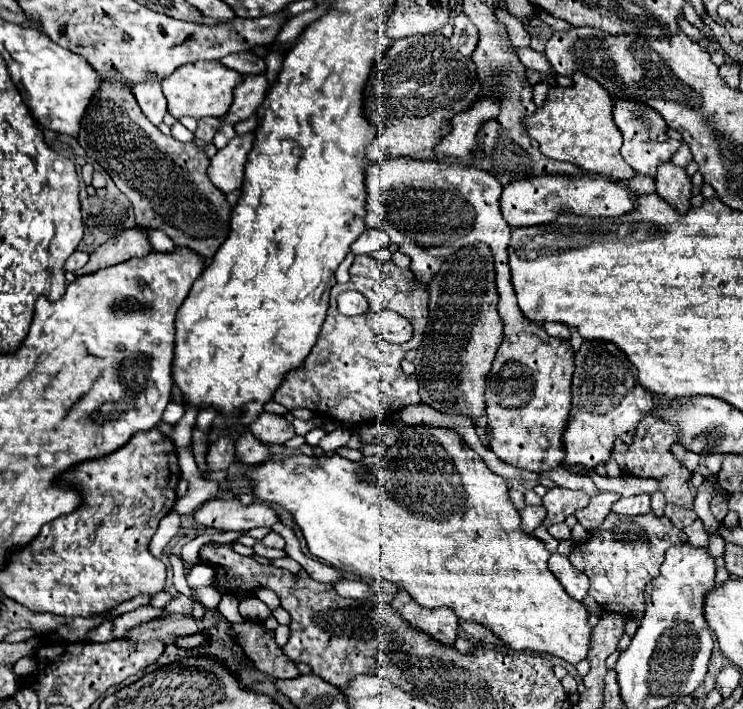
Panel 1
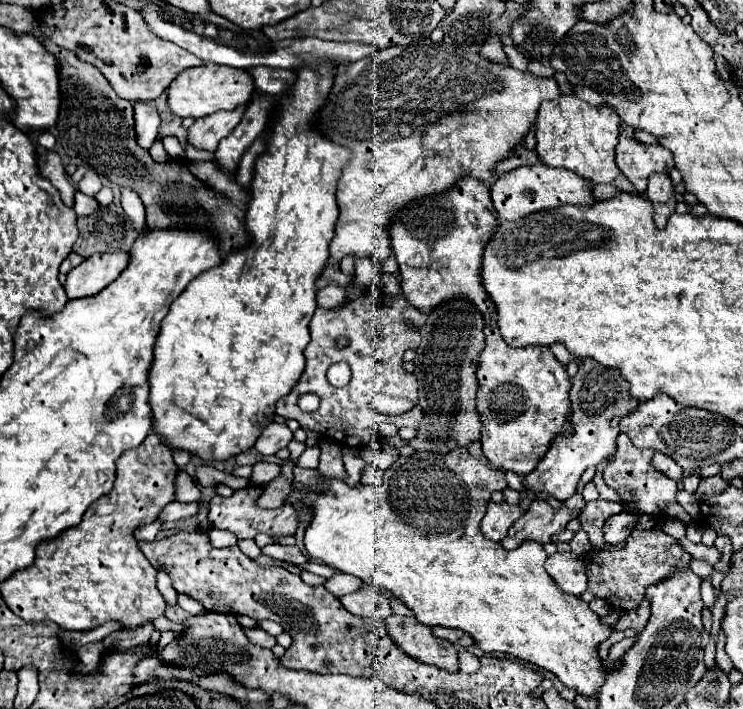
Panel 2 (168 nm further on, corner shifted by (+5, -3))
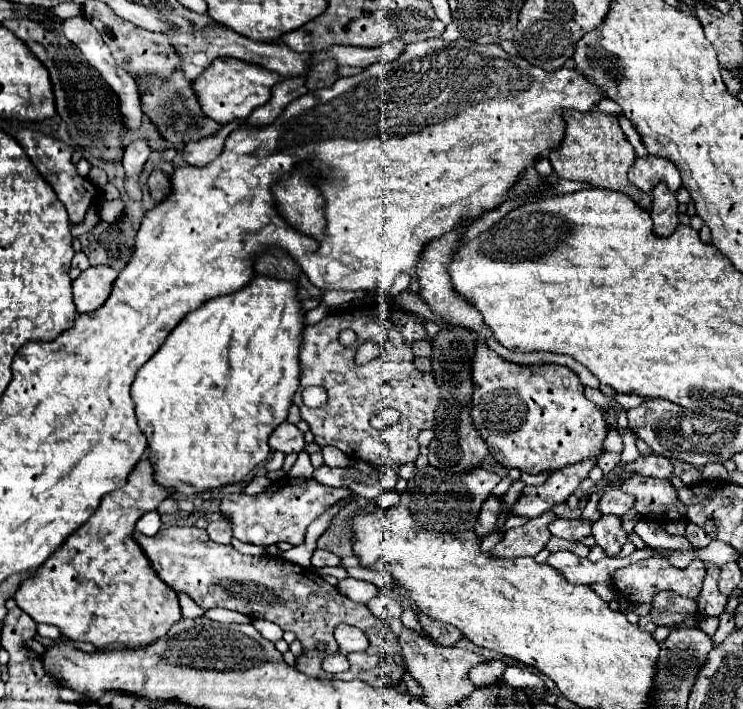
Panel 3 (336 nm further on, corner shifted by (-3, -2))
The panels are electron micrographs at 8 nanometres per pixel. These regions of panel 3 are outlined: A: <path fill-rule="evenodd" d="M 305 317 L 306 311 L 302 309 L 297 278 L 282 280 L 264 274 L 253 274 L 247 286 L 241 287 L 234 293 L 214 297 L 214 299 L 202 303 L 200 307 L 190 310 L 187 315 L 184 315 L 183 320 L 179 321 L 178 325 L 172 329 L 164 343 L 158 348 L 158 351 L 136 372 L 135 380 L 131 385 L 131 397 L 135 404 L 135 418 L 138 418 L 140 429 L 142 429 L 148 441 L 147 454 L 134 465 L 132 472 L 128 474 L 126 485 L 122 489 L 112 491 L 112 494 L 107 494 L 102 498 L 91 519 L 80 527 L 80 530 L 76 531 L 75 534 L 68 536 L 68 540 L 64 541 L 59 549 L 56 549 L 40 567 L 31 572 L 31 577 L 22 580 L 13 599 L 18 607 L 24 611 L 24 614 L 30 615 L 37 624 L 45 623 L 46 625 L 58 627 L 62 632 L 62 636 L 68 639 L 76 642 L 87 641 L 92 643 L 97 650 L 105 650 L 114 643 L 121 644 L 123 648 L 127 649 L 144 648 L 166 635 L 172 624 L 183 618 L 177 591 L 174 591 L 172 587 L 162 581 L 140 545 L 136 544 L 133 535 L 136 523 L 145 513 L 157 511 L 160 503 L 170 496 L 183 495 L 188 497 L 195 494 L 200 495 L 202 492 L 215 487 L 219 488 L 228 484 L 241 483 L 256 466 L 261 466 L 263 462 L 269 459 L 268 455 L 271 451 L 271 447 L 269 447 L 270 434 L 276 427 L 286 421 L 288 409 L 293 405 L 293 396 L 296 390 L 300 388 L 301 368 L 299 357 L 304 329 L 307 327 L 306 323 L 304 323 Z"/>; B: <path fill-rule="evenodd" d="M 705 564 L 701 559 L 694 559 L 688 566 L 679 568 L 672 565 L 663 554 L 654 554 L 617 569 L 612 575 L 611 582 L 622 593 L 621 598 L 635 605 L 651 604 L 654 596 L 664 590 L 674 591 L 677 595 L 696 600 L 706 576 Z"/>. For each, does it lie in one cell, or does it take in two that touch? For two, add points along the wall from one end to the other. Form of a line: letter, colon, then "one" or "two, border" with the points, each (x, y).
A: two, border (146, 455), (153, 469), (153, 477), (164, 486), (170, 487), (176, 494)
B: one

